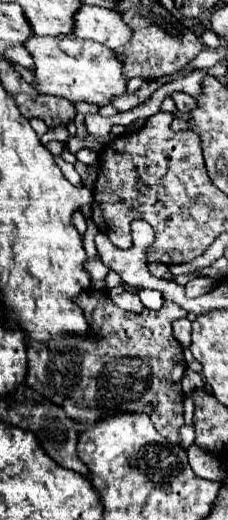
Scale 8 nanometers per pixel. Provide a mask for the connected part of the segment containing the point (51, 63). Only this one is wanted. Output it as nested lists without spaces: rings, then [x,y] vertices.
[[[32,36],[26,48],[36,64],[36,90],[42,94],[52,94],[66,98],[70,102],[92,102],[96,106],[106,106],[114,96],[126,92],[128,78],[122,72],[122,64],[114,50],[92,42],[70,36]]]

